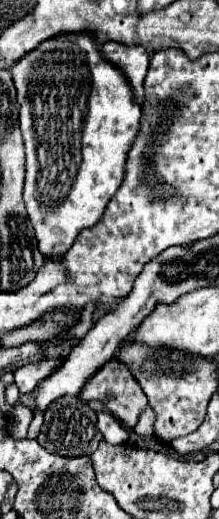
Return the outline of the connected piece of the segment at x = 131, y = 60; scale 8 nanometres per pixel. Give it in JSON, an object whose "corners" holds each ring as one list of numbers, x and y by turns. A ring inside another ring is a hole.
{"corners":[[108,40,102,44,102,52,106,52,106,60,114,60,118,68,122,68,130,80,130,86,134,86,134,98,138,104,144,102,144,92,142,92,142,80,148,70,148,54,142,46,138,44,122,44]]}

